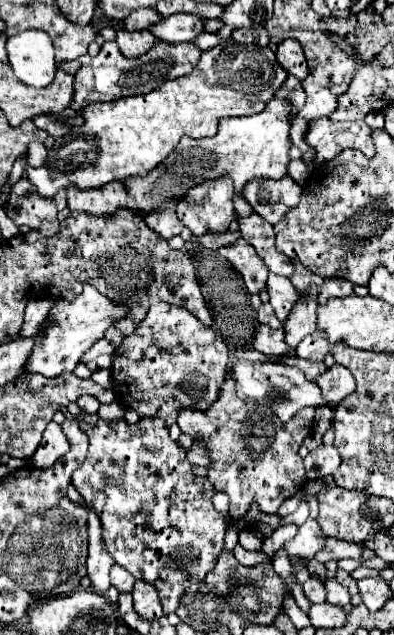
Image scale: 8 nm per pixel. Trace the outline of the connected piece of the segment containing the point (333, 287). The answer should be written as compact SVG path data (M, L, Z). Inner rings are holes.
M327 279L319 289L319 303L327 303L331 297L345 297L353 293L353 285L347 279Z

